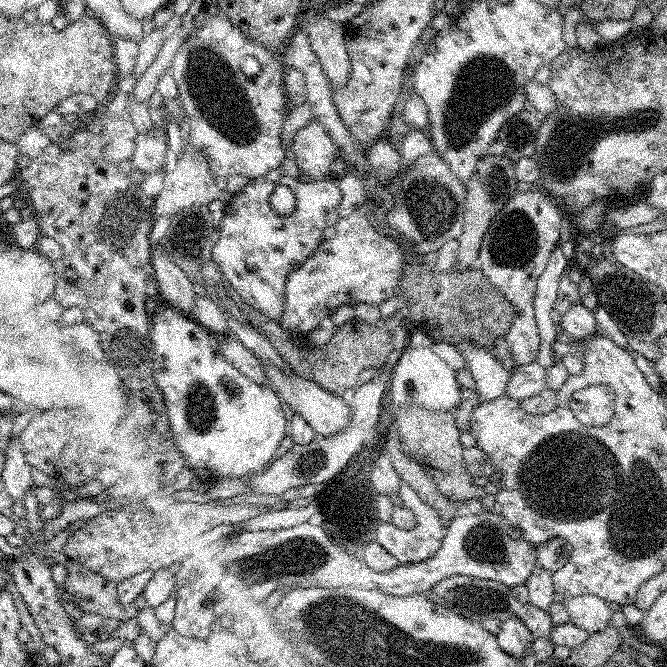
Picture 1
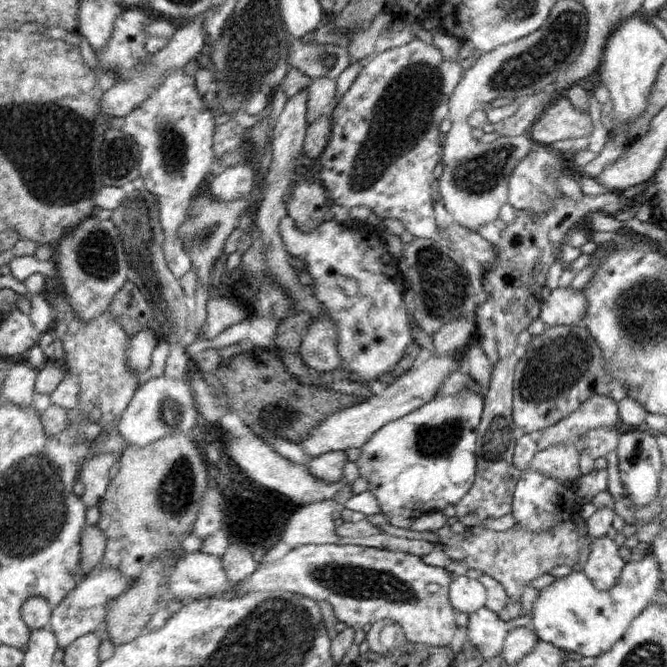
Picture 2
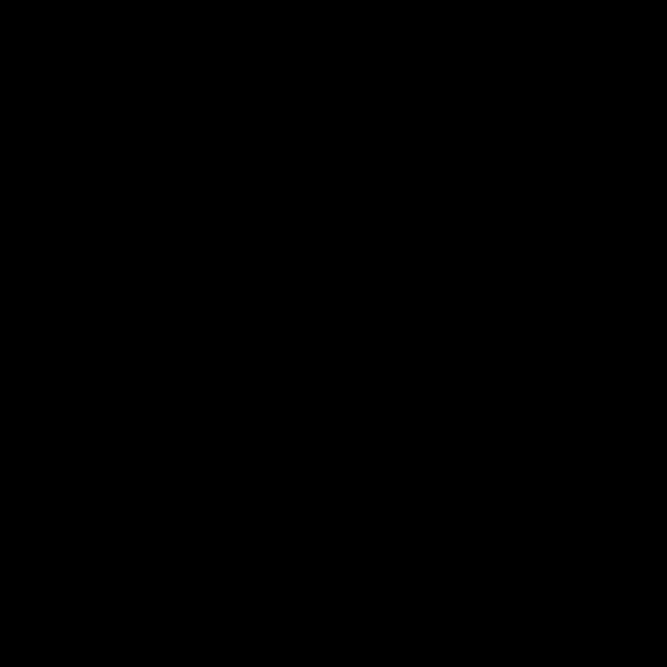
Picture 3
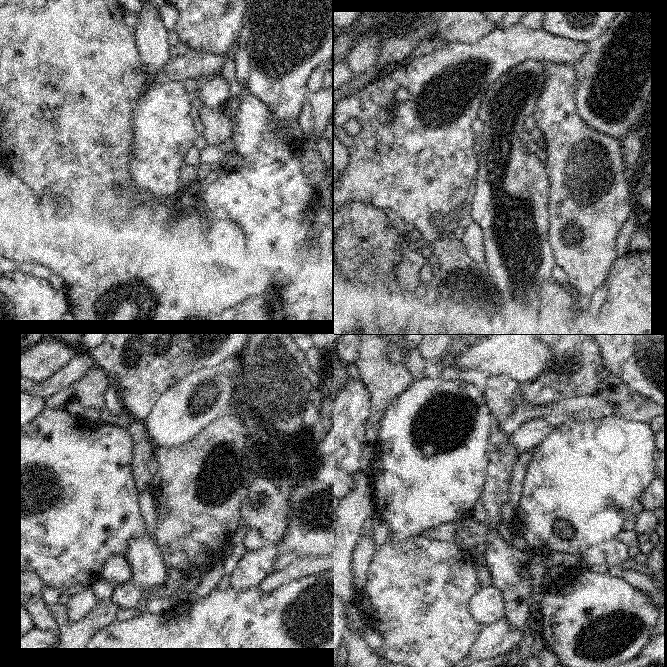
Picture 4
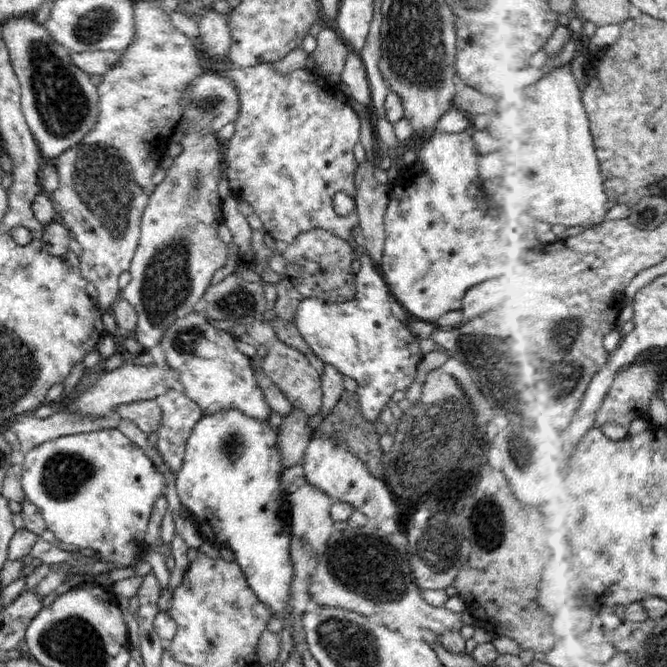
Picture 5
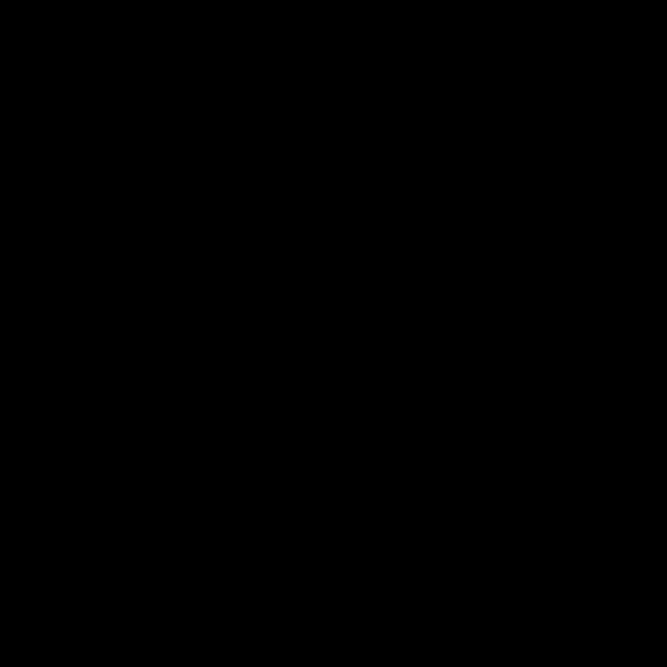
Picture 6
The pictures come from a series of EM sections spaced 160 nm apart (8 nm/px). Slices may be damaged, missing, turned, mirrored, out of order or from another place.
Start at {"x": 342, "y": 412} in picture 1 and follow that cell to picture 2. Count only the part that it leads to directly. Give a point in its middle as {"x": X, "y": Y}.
{"x": 345, "y": 431}

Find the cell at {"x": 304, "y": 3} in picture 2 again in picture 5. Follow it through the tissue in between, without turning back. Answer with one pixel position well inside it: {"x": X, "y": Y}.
{"x": 354, "y": 13}

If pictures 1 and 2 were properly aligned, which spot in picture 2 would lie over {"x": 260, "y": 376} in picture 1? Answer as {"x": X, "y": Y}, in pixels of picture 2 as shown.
{"x": 397, "y": 415}

